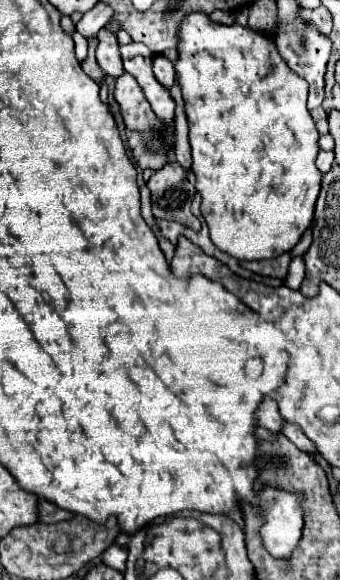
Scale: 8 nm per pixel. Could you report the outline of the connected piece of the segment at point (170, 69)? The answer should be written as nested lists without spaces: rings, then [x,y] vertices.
[[[156,55],[156,57],[154,57],[154,75],[156,75],[156,81],[158,81],[162,87],[170,89],[170,87],[174,85],[174,77],[176,77],[174,65],[172,65],[168,59],[164,59],[162,55]]]

